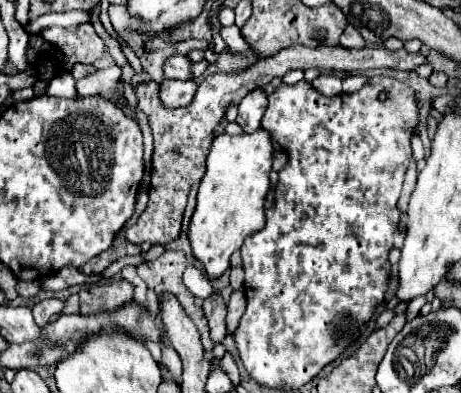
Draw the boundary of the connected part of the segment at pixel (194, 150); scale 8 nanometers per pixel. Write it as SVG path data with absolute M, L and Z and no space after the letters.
M289 46L285 50L279 50L275 56L259 60L253 68L235 72L235 74L213 74L205 78L193 102L185 108L163 108L159 100L159 84L155 80L141 82L133 86L133 92L137 96L139 110L147 116L155 150L153 150L153 170L151 170L151 186L149 186L149 202L139 220L125 230L125 238L133 244L151 242L167 246L169 242L177 240L181 234L181 220L187 206L187 196L193 184L201 182L201 176L205 174L205 160L211 148L213 130L225 116L225 110L229 104L239 104L245 94L249 94L255 88L263 88L269 84L275 76L283 76L285 72L293 68L319 68L321 72L329 70L343 70L343 72L359 72L359 70L371 70L371 68L397 68L397 70L415 70L419 64L423 64L421 54L407 54L405 50L391 52L383 46L377 48L343 48L343 46L317 46L317 48L305 48L305 46Z

